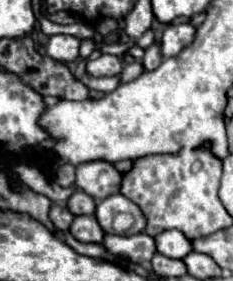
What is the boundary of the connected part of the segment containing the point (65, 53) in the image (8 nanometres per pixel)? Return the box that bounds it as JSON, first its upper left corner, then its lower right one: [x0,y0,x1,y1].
[47,35,81,63]

